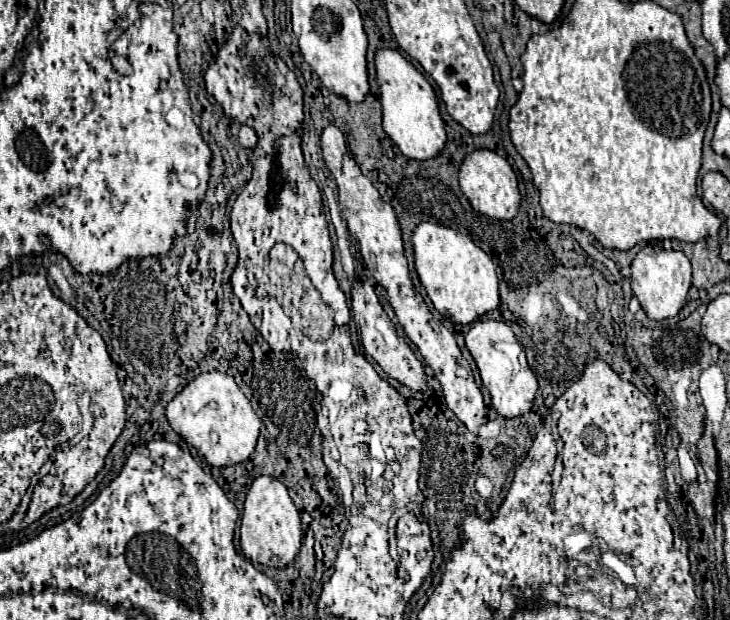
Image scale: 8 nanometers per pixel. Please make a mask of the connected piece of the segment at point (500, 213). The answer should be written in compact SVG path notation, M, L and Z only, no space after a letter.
M475 149L463 159L463 165L459 167L459 187L463 195L469 199L471 207L479 211L481 215L493 217L493 219L513 219L519 209L519 189L517 189L517 177L501 155L489 149Z

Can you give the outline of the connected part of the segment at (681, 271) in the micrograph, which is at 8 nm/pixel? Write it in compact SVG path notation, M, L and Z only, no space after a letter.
M647 245L637 253L637 257L631 263L631 287L633 287L633 295L639 299L649 319L663 321L667 317L675 317L687 303L687 291L691 287L691 263L681 251L665 251L661 245Z

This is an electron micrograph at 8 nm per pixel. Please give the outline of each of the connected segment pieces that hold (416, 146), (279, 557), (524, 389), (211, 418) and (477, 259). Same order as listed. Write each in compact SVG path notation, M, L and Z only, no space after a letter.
M377 49L375 53L377 83L381 91L383 129L397 143L403 155L411 159L431 159L445 145L445 123L439 115L439 105L429 81L395 49Z
M261 475L251 483L245 499L245 511L241 517L241 551L243 555L267 567L285 567L293 563L301 545L301 519L293 505L287 487L275 477Z
M493 319L477 321L465 333L465 345L477 363L483 387L491 393L491 405L495 407L495 411L503 417L517 417L527 413L537 393L537 379L529 369L525 361L525 351L515 339L511 327L503 321Z
M209 371L197 375L177 397L167 405L167 419L175 433L179 433L197 453L215 467L227 467L245 461L257 443L261 419L255 415L251 401L239 389L231 375Z
M419 223L413 231L415 269L421 285L425 287L433 307L449 321L467 325L479 315L499 305L499 281L497 269L489 255L479 249L471 237L461 235L439 223Z

